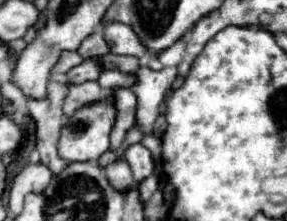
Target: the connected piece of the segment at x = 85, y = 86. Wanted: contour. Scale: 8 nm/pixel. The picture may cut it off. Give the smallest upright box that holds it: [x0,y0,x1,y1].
[63,82,103,116]

